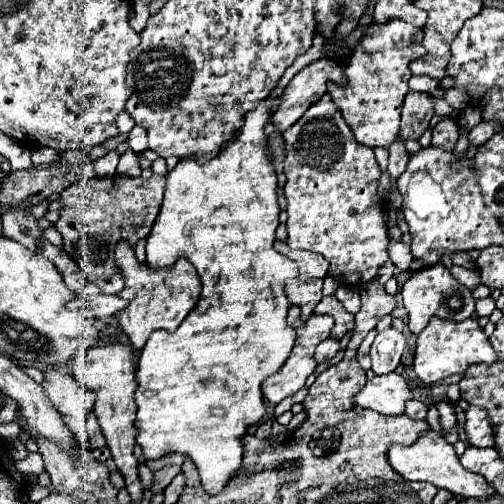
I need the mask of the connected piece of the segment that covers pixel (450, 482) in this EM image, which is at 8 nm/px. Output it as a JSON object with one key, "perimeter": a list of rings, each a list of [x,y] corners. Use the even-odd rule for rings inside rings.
{"perimeter":[[[425,430],[425,434],[417,440],[417,444],[411,446],[403,446],[403,444],[391,444],[391,448],[387,450],[387,460],[391,464],[391,468],[401,474],[405,480],[423,480],[423,482],[431,482],[437,488],[445,488],[449,492],[453,492],[455,496],[463,496],[463,498],[489,498],[493,496],[493,488],[487,484],[487,480],[483,476],[477,476],[475,472],[469,472],[461,466],[453,446],[435,430]]]}

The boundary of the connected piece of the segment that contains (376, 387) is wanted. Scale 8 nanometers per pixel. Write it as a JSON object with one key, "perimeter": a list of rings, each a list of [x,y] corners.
{"perimeter":[[[389,372],[367,380],[367,384],[353,396],[353,404],[379,414],[403,414],[405,402],[411,398],[407,380],[395,372]]]}

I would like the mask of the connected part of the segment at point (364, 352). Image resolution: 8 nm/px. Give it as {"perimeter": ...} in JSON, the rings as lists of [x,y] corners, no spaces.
{"perimeter":[[[375,330],[373,332],[369,332],[367,334],[367,338],[361,342],[361,346],[359,346],[359,354],[357,354],[357,358],[359,358],[359,362],[361,362],[361,366],[365,368],[365,370],[369,370],[371,368],[371,360],[369,360],[369,346],[371,346],[371,342],[373,342],[373,338],[375,338]]]}

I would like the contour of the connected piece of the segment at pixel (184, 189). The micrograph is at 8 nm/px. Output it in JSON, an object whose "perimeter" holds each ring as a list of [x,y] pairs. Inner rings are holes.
{"perimeter":[[[279,98],[273,102],[263,100],[245,116],[243,128],[235,132],[231,142],[213,160],[205,164],[179,160],[175,170],[167,174],[165,200],[147,238],[147,264],[151,268],[171,266],[183,256],[195,266],[203,288],[185,324],[173,334],[155,330],[141,350],[135,372],[135,400],[139,406],[139,432],[135,440],[147,460],[157,460],[167,452],[179,452],[191,458],[209,496],[217,496],[239,472],[247,428],[265,416],[261,382],[283,366],[295,342],[295,330],[285,320],[289,300],[283,286],[289,278],[297,278],[297,264],[273,248],[275,228],[279,226],[277,176],[269,164],[267,136],[263,132],[277,106]]]}

